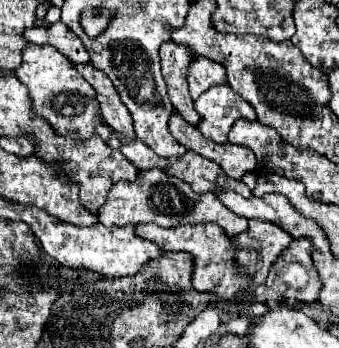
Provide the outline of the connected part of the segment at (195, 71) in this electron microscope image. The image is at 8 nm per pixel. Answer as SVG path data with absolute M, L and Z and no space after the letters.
M197 57L189 67L187 81L189 81L191 97L197 99L209 87L225 85L227 83L227 71L217 61L207 61L205 57Z

